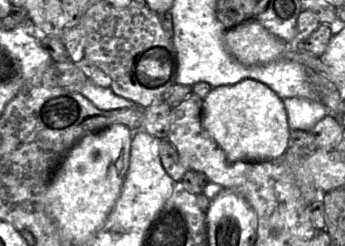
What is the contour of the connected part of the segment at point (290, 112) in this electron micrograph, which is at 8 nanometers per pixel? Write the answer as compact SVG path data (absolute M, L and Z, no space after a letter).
M290 97L283 99L291 130L301 129L311 132L314 125L328 115L326 106L316 100L303 97Z

